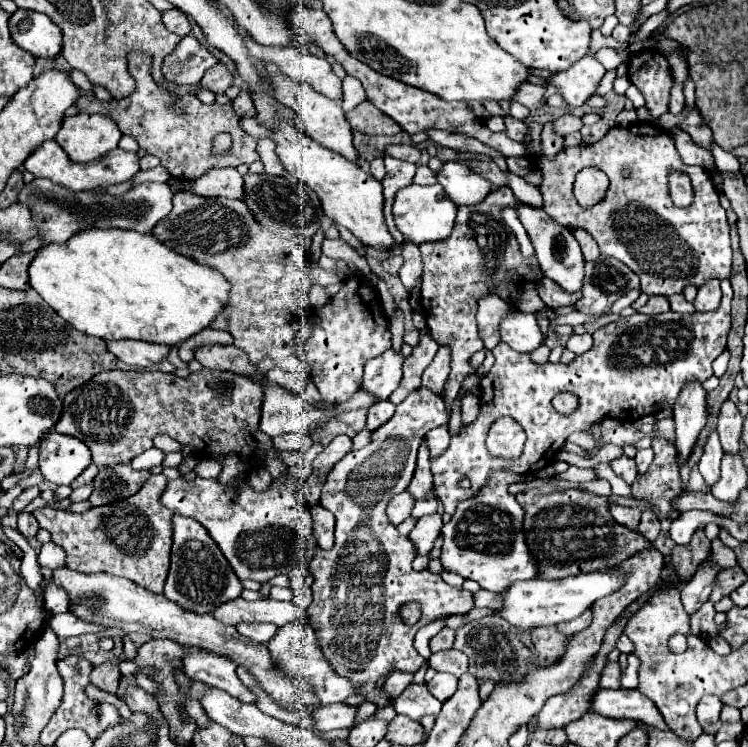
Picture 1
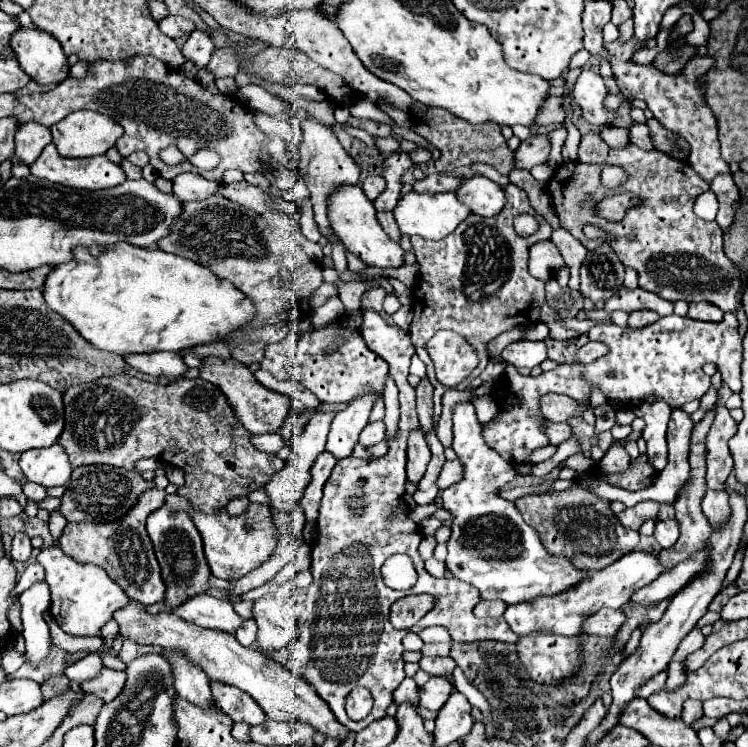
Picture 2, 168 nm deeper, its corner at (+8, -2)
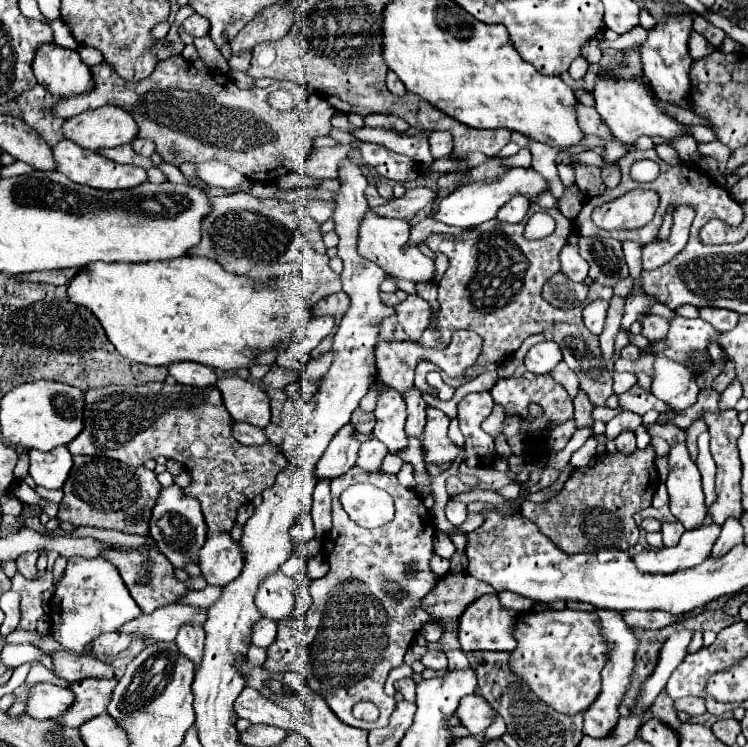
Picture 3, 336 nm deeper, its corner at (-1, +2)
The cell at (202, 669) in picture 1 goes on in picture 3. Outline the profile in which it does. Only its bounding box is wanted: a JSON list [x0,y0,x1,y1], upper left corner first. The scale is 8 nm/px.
[235,687,297,731]

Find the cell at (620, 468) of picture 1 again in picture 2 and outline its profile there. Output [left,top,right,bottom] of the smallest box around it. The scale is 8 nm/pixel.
[598,445,630,473]

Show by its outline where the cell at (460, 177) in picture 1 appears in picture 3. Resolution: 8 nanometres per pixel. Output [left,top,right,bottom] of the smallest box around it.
[497,195,529,223]

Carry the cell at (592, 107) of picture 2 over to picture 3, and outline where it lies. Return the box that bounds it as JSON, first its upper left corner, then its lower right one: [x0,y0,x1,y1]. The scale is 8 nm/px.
[595,77,689,143]

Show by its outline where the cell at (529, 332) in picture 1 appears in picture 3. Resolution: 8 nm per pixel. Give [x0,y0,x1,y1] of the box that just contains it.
[525,341,563,375]

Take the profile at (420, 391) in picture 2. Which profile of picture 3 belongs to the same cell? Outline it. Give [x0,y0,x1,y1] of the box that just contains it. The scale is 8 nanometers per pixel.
[423,407,459,465]

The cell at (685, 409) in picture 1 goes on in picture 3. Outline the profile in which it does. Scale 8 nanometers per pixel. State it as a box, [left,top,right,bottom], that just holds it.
[647,425,707,529]

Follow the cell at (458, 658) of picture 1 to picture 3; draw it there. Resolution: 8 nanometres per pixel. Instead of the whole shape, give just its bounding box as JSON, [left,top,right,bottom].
[421,651,447,671]

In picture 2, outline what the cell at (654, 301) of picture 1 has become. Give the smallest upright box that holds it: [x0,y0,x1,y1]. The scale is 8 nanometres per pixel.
[628,309,660,329]

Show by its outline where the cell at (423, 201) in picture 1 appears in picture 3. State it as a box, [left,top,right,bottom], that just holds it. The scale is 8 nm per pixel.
[433,169,549,229]

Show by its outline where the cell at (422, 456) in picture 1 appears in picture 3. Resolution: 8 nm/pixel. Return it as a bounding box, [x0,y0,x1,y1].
[401,389,427,439]

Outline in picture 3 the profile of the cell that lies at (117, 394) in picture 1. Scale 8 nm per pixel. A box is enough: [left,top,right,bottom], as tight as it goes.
[67,383,287,533]

